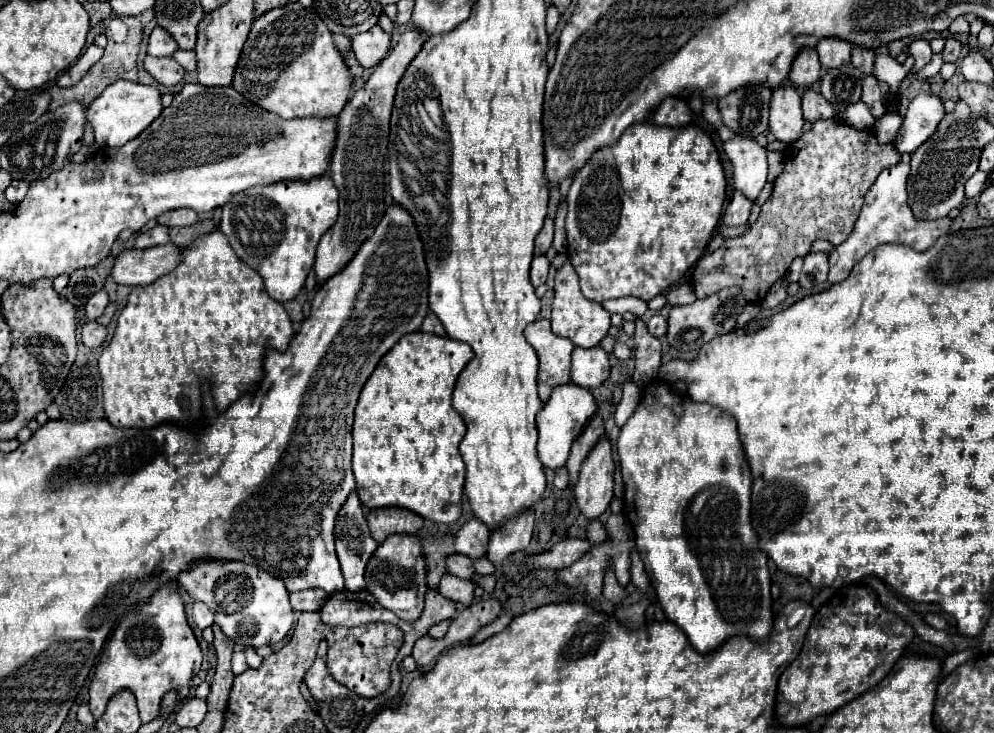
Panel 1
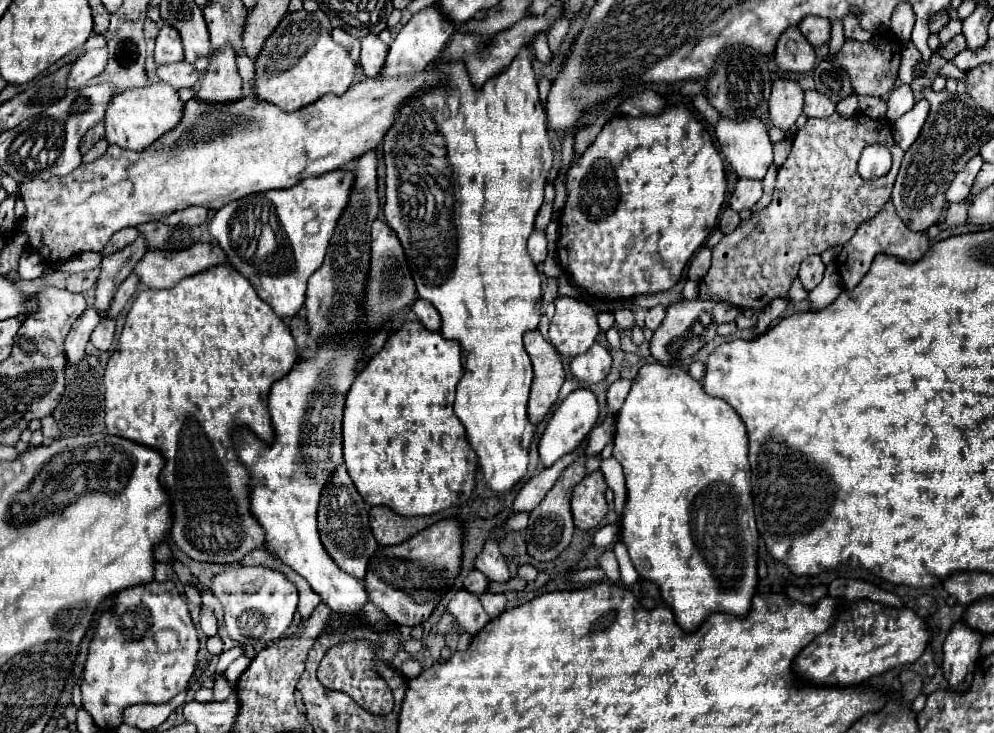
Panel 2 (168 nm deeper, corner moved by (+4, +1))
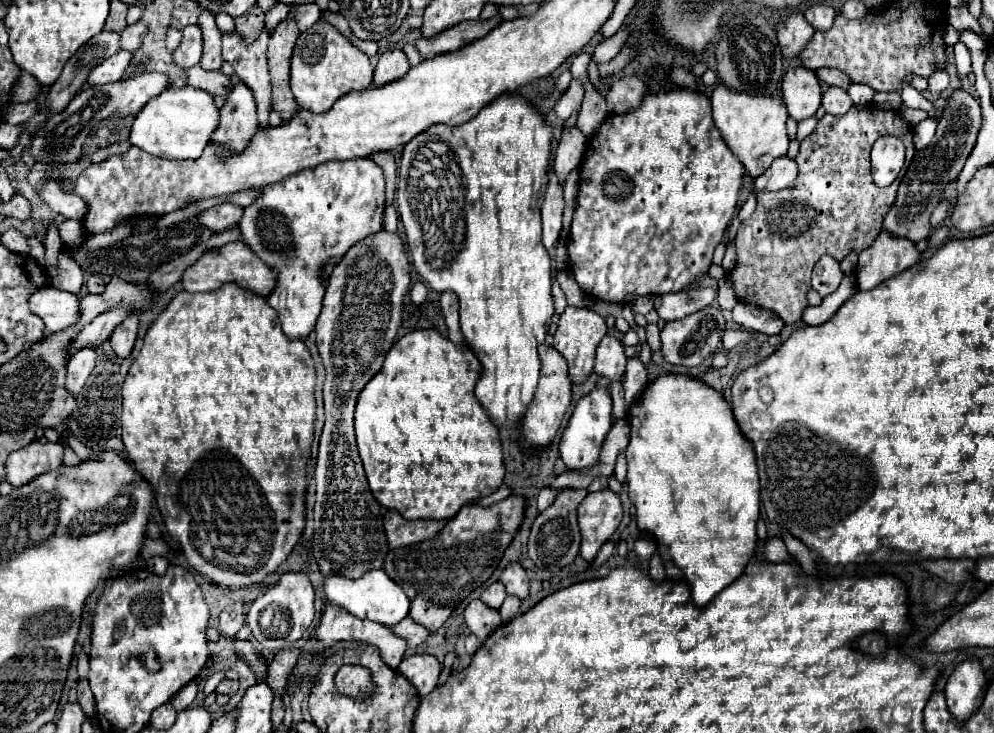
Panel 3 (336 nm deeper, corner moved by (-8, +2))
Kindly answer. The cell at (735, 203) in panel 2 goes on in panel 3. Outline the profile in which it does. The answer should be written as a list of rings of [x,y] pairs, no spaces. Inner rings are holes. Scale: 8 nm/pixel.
[[[787,155],[775,159],[775,163],[765,171],[765,175],[755,179],[755,191],[779,191],[785,187],[791,187],[799,169],[795,159],[789,159]]]

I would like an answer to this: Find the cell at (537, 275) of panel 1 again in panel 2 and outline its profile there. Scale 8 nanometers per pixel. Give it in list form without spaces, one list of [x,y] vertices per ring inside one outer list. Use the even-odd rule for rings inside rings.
[[[533,232],[529,236],[529,244],[527,244],[527,250],[529,250],[529,256],[531,260],[541,266],[547,258],[547,240],[545,240],[545,234],[543,232]]]

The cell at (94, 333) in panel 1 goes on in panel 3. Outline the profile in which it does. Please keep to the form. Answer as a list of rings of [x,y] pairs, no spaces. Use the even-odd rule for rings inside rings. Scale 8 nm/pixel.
[[[131,313],[111,335],[109,343],[115,351],[117,357],[125,359],[131,355],[133,347],[135,347],[135,339],[137,339],[137,329],[139,329],[139,315]]]

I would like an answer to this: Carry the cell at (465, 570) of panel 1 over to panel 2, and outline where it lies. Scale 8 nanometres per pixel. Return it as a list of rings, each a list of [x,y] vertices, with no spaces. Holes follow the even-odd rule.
[[[471,570],[469,576],[467,576],[465,582],[463,582],[463,586],[465,586],[469,592],[473,592],[473,594],[481,594],[481,592],[485,592],[487,584],[489,584],[487,578],[485,578],[479,570]]]

